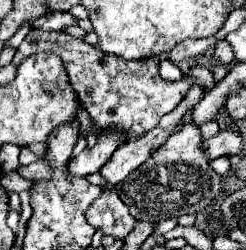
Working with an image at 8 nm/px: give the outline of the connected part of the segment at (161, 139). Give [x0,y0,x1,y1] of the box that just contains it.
[99,86,205,188]

